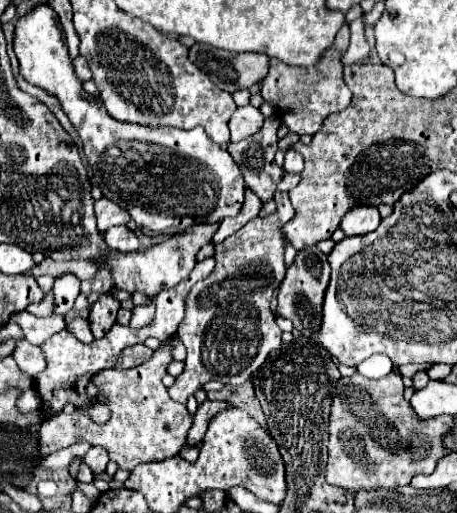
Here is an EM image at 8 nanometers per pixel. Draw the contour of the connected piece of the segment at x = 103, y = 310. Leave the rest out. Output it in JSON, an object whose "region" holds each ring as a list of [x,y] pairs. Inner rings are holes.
{"region":[[[101,295],[99,301],[91,305],[89,325],[91,325],[95,339],[101,339],[115,325],[117,311],[119,311],[119,301],[113,299],[111,295]]]}

